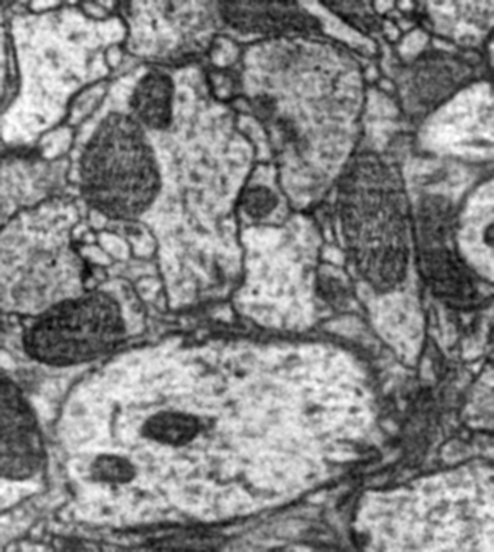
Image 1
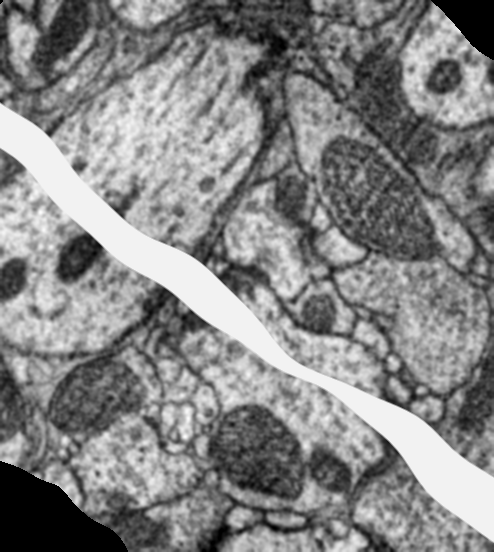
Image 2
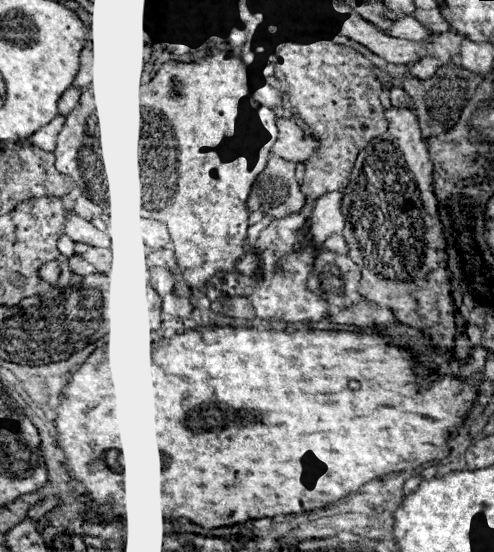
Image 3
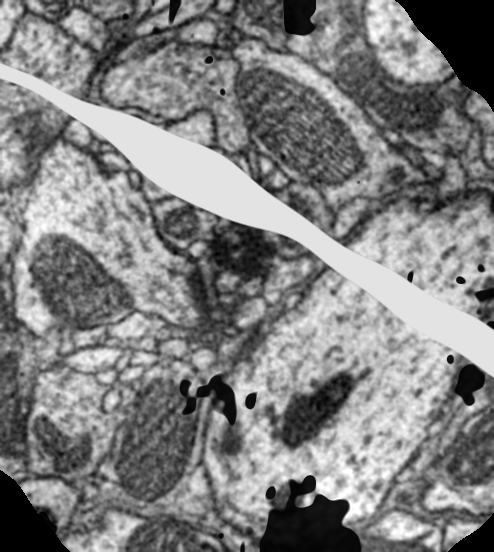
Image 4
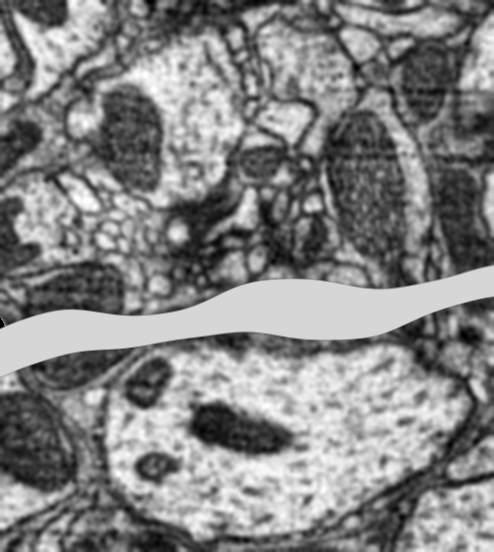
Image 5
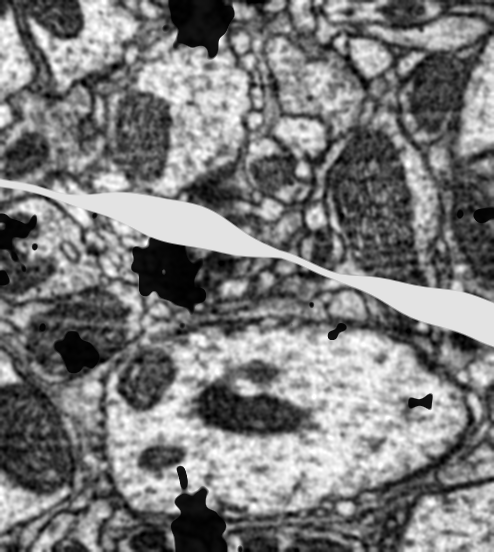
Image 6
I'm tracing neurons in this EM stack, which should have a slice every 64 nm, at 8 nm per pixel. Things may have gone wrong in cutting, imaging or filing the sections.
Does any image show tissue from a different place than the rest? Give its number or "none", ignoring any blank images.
none

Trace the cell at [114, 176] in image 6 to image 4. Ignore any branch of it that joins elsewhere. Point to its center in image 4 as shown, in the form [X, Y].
[83, 338]

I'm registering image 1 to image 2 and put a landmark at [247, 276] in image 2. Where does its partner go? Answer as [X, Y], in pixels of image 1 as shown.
[236, 276]

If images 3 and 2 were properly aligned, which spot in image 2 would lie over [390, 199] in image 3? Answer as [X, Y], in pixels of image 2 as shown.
[390, 208]

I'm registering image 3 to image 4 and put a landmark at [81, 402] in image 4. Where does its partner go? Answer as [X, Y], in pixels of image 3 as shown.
[35, 245]

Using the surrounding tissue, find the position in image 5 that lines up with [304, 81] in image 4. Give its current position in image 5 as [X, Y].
[401, 158]

